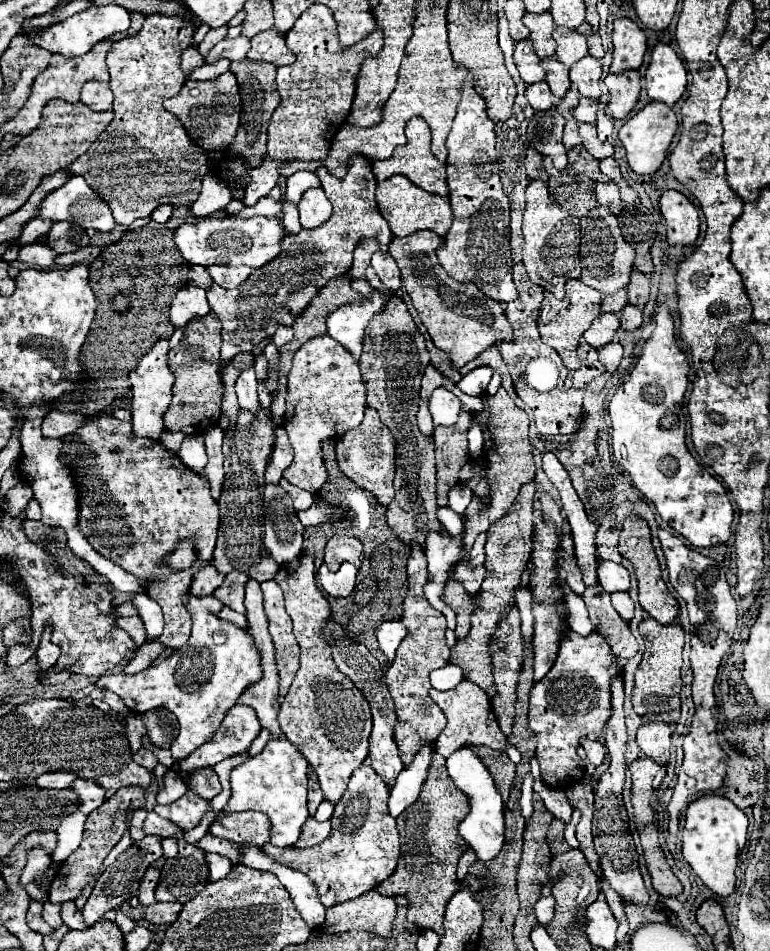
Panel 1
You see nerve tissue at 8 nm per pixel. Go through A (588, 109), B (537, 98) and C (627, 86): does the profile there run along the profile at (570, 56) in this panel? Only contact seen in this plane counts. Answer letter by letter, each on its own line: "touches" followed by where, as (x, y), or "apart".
A: apart
B: apart
C: apart

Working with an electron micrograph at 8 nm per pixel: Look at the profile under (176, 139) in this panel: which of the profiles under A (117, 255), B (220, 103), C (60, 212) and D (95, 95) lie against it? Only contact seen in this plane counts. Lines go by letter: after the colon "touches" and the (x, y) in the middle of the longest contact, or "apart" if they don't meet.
A: touches (181, 205)
B: touches (180, 120)
C: touches (97, 194)
D: touches (112, 95)

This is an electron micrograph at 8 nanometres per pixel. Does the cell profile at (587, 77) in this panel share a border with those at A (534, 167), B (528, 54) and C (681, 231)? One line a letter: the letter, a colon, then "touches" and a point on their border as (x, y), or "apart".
A: apart
B: apart
C: apart

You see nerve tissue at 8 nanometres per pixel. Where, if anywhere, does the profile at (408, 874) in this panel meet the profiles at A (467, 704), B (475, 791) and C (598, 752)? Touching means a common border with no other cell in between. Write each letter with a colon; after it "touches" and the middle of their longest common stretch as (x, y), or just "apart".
A: touches (440, 754)
B: touches (465, 800)
C: apart

